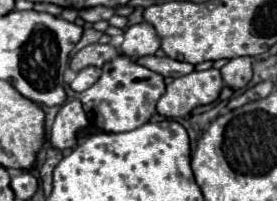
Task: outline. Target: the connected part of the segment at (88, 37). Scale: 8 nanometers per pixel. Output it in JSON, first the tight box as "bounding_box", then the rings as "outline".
{"bounding_box":[71,28,103,55],"outline":[[[87,28],[87,30],[83,32],[83,38],[77,42],[77,46],[75,46],[71,54],[74,55],[81,50],[81,48],[85,48],[87,44],[93,44],[93,42],[97,42],[101,36],[103,36],[103,32],[97,32],[97,30],[93,30],[93,28]]]}

